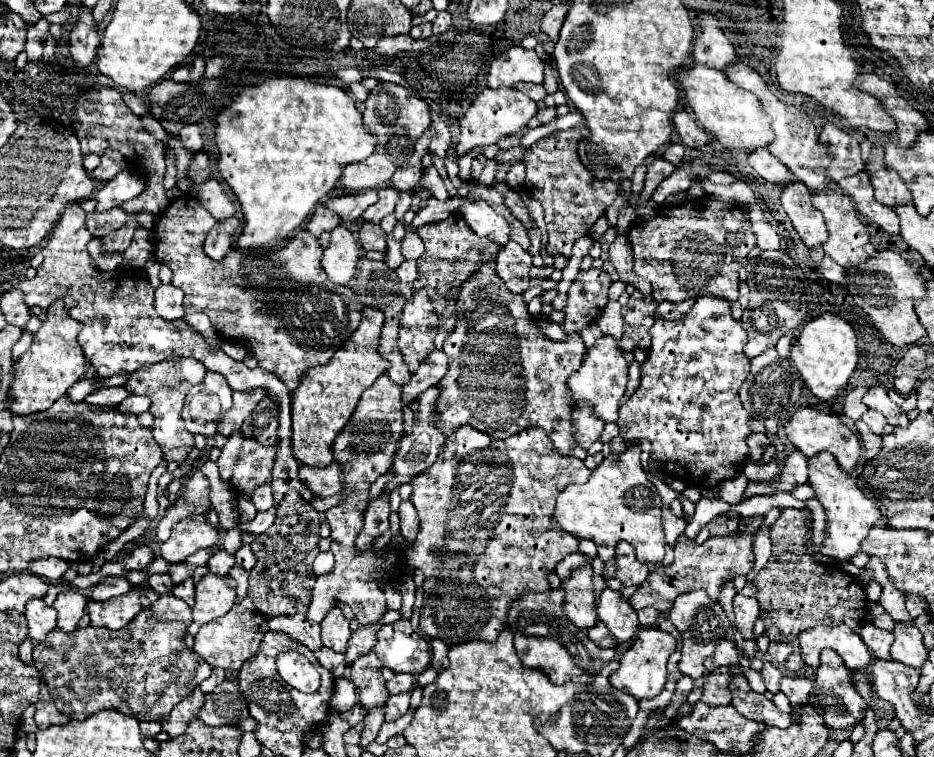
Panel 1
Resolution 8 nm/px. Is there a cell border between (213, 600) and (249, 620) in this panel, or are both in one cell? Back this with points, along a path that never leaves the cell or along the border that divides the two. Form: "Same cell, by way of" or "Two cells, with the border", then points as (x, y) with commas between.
Two cells, with the border (195, 636), (202, 625), (223, 617), (237, 603)

